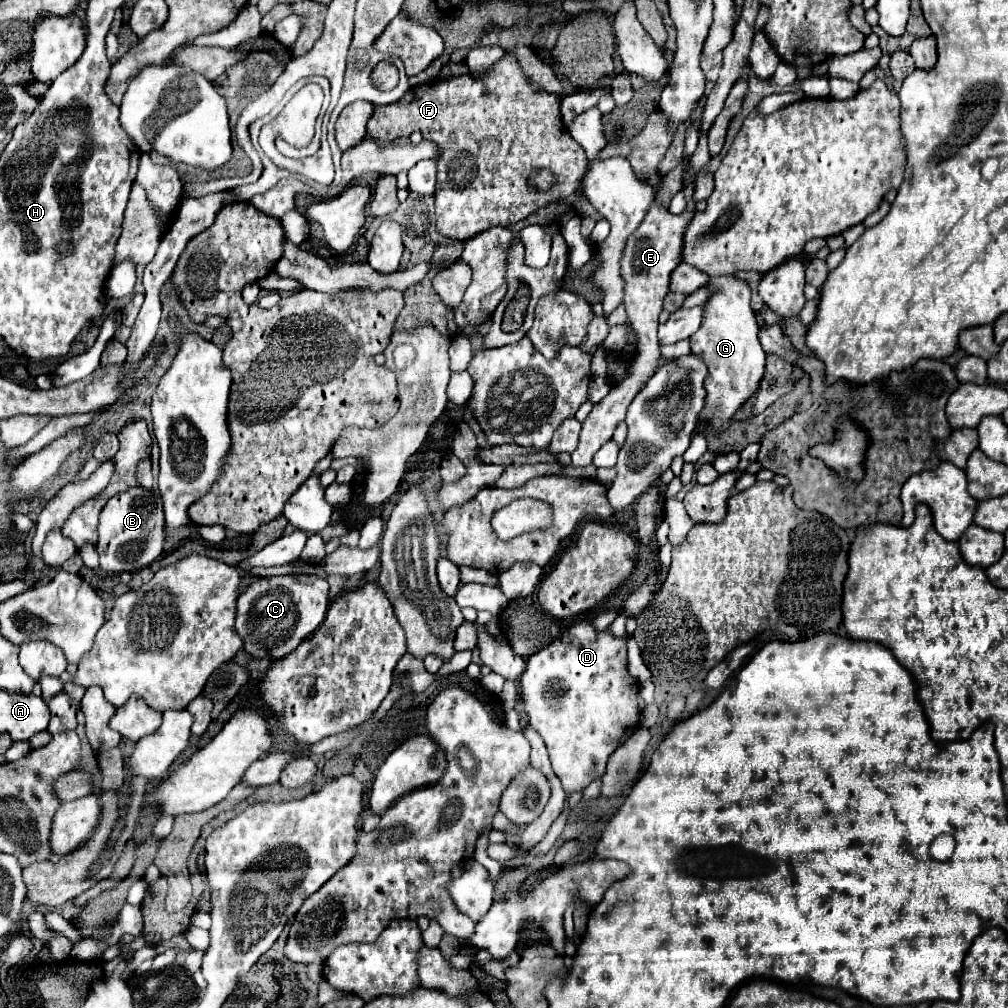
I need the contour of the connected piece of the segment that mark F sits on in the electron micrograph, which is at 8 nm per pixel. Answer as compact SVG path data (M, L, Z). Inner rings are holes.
M506 53L506 55L494 65L494 71L492 71L490 75L486 75L486 79L462 75L462 77L452 77L452 79L438 81L438 83L432 83L432 85L422 85L422 87L418 87L418 89L412 89L412 91L410 91L404 99L400 99L398 103L392 103L392 105L376 105L374 111L372 111L372 117L370 117L370 121L368 121L368 135L370 135L372 139L380 139L380 141L394 141L394 139L398 139L398 137L409 137L414 131L422 131L424 139L434 141L434 143L438 143L438 145L442 147L442 155L438 157L438 185L436 185L436 193L434 193L434 197L436 197L436 229L438 229L440 235L450 237L450 239L470 239L470 237L474 237L476 233L486 231L486 229L490 229L490 227L510 227L510 225L514 225L514 223L526 219L528 215L536 213L538 209L548 207L548 205L552 205L554 201L562 199L562 195L574 195L576 185L578 185L580 177L584 175L586 163L588 163L586 151L584 151L578 143L574 143L574 139L572 139L572 137L568 135L568 131L566 131L566 125L564 125L562 115L560 115L560 99L558 99L556 95L552 95L552 93L540 89L538 85L534 85L534 83L526 77L526 73L524 73L524 69L522 69L522 65L518 63L518 59L516 59L514 53ZM538 169L548 169L548 171L552 171L554 177L556 177L554 185L552 185L550 189L546 189L546 191L540 191L540 189L536 191L534 187L530 187L530 175L532 175L534 171L538 171Z

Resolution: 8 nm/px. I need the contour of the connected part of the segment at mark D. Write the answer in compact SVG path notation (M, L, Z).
M588 621L572 625L560 639L528 657L526 671L520 677L520 697L524 701L530 725L540 733L548 747L552 769L562 781L566 793L580 791L594 779L602 777L608 757L640 725L638 681L632 679L626 667L626 641L614 637L608 629L600 633L594 631Z

